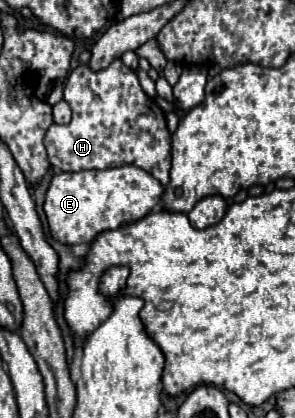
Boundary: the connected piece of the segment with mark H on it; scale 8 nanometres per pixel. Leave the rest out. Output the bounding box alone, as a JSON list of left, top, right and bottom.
[44,59,171,185]

